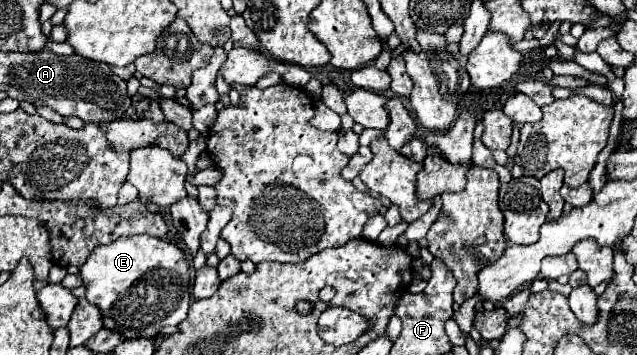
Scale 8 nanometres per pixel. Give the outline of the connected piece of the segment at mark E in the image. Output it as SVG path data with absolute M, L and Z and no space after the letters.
M123 236L107 246L95 248L85 266L79 270L83 286L87 288L87 300L95 304L103 314L103 324L123 338L153 338L161 328L169 324L181 324L187 318L191 304L191 280L189 280L189 262L185 254L171 242L153 236Z

